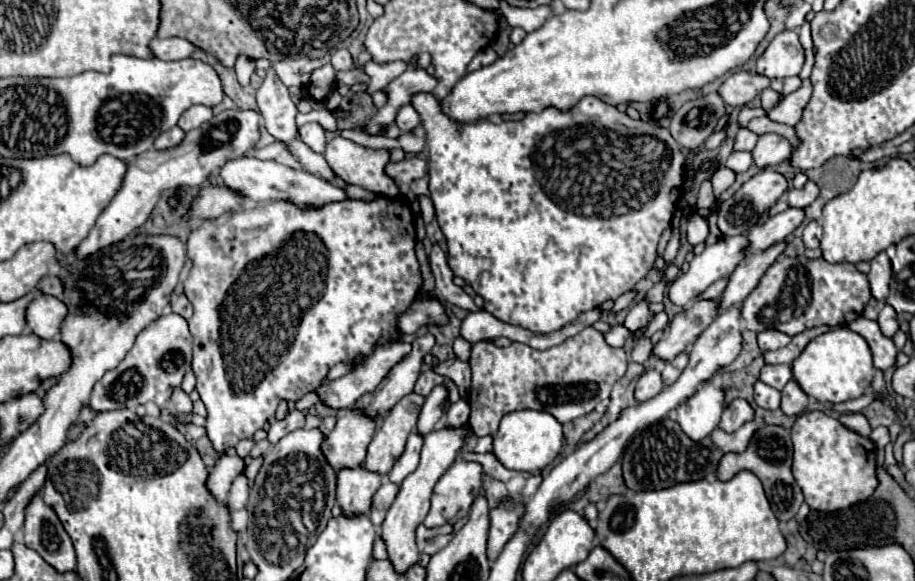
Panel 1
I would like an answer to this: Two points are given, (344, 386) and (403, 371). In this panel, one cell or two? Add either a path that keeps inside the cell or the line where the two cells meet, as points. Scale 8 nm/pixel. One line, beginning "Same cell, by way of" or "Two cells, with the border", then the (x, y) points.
Two cells, with the border (354, 408), (360, 400), (365, 399), (367, 393), (375, 391), (379, 383), (382, 383), (385, 375), (401, 359), (406, 358), (410, 354), (411, 344)

